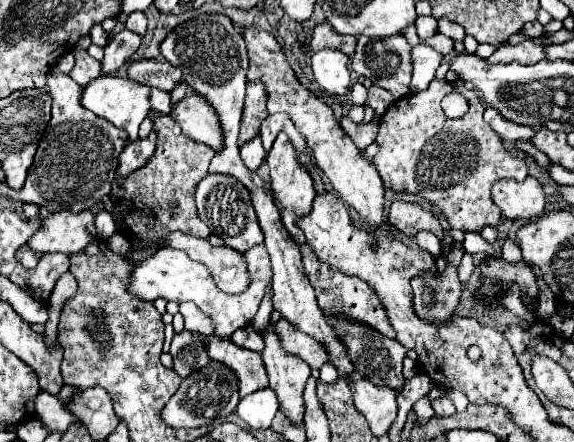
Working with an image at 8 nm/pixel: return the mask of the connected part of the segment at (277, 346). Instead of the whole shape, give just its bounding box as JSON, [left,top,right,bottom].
[262,319,310,423]

